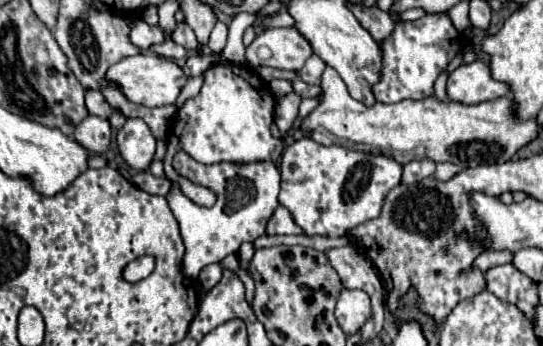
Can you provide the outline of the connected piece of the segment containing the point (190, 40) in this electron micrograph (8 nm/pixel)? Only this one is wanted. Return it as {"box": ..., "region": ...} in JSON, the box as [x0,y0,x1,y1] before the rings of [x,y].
{"box":[167,21,199,49],"region":[[[179,21],[175,25],[175,31],[171,31],[171,35],[167,35],[167,39],[175,41],[177,45],[183,45],[187,49],[195,49],[199,45],[197,39],[195,39],[195,33],[191,31],[191,27],[185,21]]]}

